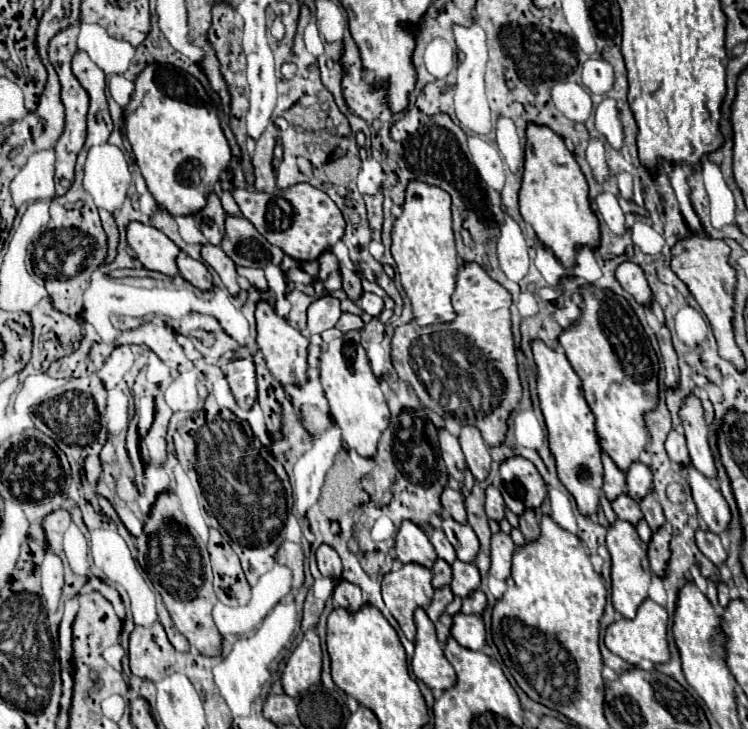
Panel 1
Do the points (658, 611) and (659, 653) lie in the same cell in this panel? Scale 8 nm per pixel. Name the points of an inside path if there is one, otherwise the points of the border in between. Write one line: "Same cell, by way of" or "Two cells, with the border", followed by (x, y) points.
Same cell, by way of (648, 632)

